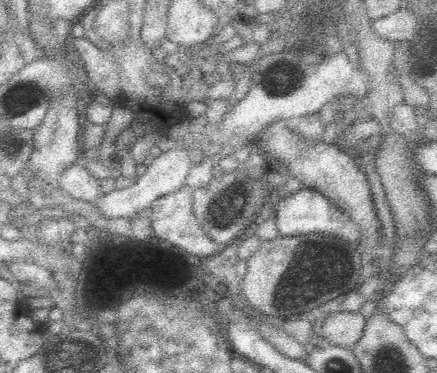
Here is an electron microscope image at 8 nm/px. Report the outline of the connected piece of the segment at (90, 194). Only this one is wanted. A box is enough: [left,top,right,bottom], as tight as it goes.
[58,162,102,202]

